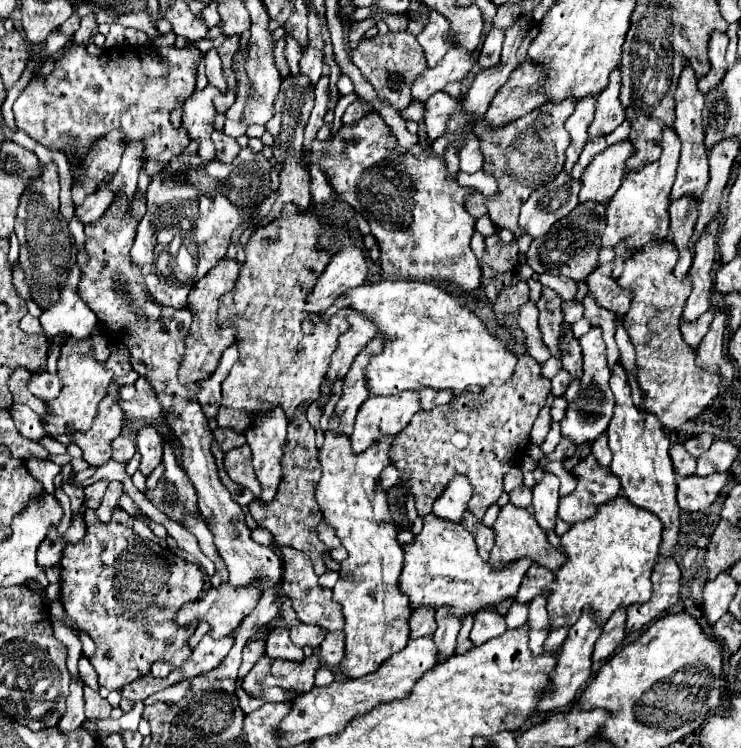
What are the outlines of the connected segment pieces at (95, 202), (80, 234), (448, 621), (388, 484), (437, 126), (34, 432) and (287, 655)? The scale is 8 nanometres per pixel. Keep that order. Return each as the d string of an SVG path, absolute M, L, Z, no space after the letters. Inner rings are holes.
M107 180L93 194L89 194L81 206L75 208L75 214L79 214L79 218L85 224L97 222L101 218L101 214L111 206L113 200L115 200L115 192L111 190L111 180Z
M73 216L71 220L69 220L69 231L72 236L75 236L75 240L77 240L77 249L82 249L85 243L84 225L77 216Z
M441 606L437 608L437 630L435 630L435 644L439 648L439 656L441 660L445 660L445 656L453 654L455 644L457 644L457 634L461 628L459 618L449 616L449 606Z
M389 465L380 476L381 487L385 490L391 488L400 478L400 472L394 465Z
M437 92L435 96L427 100L427 110L423 118L425 118L427 134L431 140L445 134L449 116L455 112L461 112L461 98L455 98L447 92Z
M13 404L9 410L11 410L15 426L19 428L21 434L25 434L31 440L39 440L43 436L41 418L29 406L25 406L25 404Z
M273 628L273 632L267 632L267 656L295 662L301 662L305 658L299 646L291 646L287 628Z

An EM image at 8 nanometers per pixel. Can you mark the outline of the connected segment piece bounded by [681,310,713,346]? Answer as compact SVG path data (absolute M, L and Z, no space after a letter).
M707 310L703 316L699 316L693 322L687 322L687 320L683 322L681 320L681 334L683 334L685 342L689 346L697 346L703 340L703 336L709 332L711 320L713 320L713 310Z

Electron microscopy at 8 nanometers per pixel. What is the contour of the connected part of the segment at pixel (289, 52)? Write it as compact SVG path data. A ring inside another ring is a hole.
M291 36L287 38L287 46L285 46L285 56L289 60L289 68L291 68L291 74L299 74L299 60L303 58L305 54L305 46L301 46L297 40L291 40Z

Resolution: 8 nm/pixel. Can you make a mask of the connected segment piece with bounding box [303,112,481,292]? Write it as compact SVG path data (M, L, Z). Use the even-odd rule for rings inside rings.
M369 112L355 126L341 126L335 136L327 140L315 138L311 150L303 150L303 162L307 170L313 164L319 164L335 194L369 222L371 232L381 246L381 268L385 274L419 280L451 280L465 292L475 290L481 282L481 266L469 246L471 236L475 234L475 218L465 210L465 200L475 188L459 186L457 176L449 176L441 156L425 152L421 146L391 150L387 148L387 142L393 140L393 132L385 120L377 112Z

